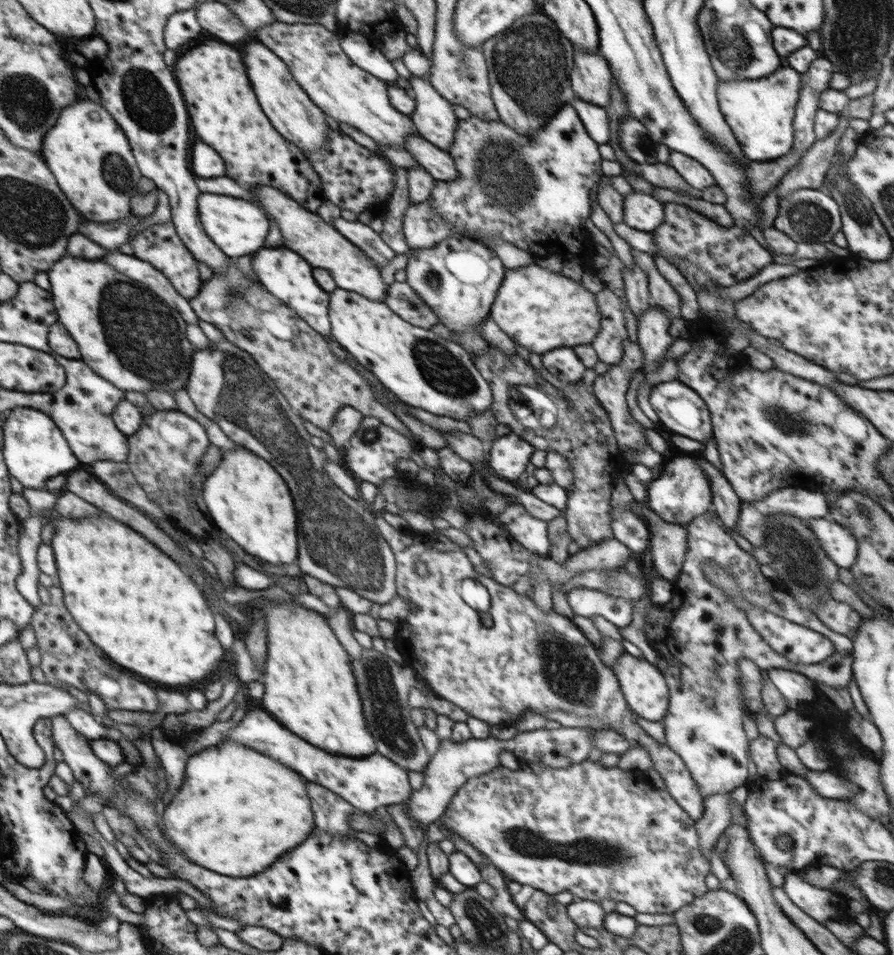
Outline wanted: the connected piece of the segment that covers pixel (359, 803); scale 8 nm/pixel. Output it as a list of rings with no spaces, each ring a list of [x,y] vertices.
[[[266,710],[264,712],[247,711],[243,719],[226,733],[224,739],[239,742],[244,746],[252,746],[254,750],[268,754],[270,758],[292,768],[306,780],[339,794],[360,812],[369,813],[382,807],[387,808],[390,804],[398,804],[411,797],[414,790],[408,781],[408,771],[396,764],[391,756],[383,755],[378,751],[362,758],[328,754],[304,742],[303,738],[282,726],[268,714]]]

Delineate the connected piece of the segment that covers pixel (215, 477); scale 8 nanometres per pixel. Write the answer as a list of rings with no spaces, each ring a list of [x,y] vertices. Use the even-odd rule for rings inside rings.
[[[230,447],[203,484],[205,500],[216,526],[243,551],[270,565],[297,563],[297,518],[285,479],[266,460],[250,450]]]

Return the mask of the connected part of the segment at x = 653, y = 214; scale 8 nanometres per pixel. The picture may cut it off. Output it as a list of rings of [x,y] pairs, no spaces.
[[[632,192],[624,196],[624,222],[636,230],[652,232],[664,223],[664,205],[653,195]]]

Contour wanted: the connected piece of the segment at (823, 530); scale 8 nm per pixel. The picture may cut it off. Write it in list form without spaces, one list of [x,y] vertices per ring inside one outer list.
[[[826,517],[807,520],[809,529],[816,536],[826,556],[839,568],[850,569],[857,558],[857,540],[847,528]]]

